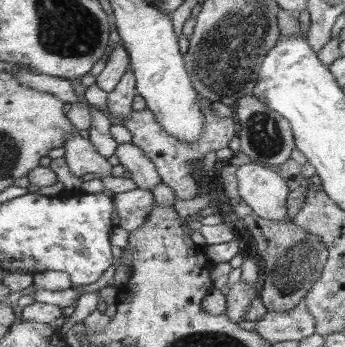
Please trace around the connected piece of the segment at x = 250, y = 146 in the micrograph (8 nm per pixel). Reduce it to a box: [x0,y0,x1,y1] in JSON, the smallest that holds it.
[235,93,297,165]

